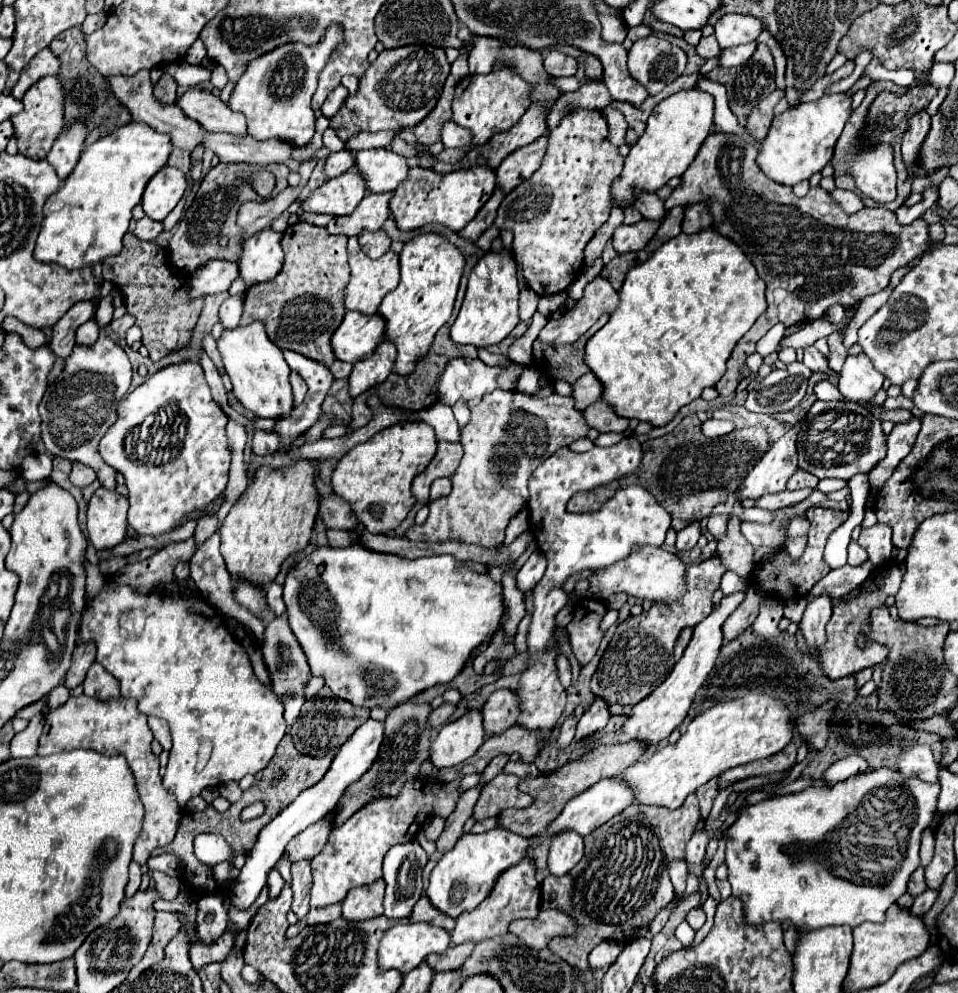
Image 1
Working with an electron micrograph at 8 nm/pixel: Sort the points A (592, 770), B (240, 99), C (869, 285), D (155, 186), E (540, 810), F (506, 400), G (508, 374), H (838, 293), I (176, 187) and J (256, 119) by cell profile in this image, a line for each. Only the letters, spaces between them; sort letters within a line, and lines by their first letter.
A E
B J
C H
D I
F
G

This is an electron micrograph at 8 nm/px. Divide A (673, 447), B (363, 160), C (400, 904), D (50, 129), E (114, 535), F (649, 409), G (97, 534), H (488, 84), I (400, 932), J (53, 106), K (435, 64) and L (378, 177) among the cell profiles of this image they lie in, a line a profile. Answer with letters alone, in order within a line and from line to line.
A
B L
C
D J
E G
F
H
I
K

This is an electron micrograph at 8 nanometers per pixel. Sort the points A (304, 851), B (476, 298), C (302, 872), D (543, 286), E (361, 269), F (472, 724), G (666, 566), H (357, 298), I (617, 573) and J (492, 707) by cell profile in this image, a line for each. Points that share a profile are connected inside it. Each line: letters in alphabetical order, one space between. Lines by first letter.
A
B
C
D
E H
F
G I
J

